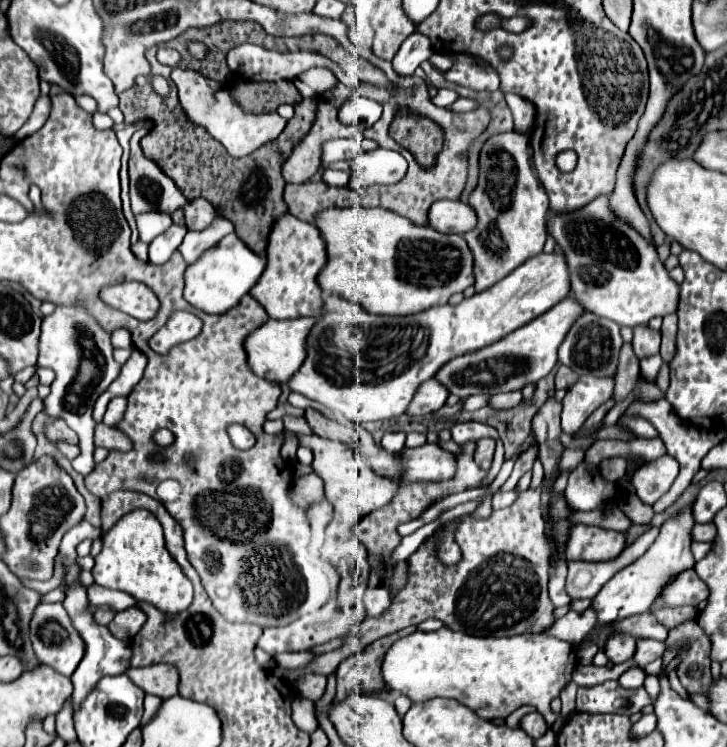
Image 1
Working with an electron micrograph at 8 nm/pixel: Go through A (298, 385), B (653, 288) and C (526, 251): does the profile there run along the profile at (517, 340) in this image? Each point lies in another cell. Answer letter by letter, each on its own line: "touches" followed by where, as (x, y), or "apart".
A: touches (502, 337)
B: touches (578, 302)
C: apart

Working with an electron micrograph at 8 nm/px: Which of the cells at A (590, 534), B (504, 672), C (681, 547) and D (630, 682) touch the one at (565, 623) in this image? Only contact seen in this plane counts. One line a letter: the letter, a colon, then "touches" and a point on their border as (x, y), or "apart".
A: apart
B: touches (560, 638)
C: touches (595, 614)
D: apart

